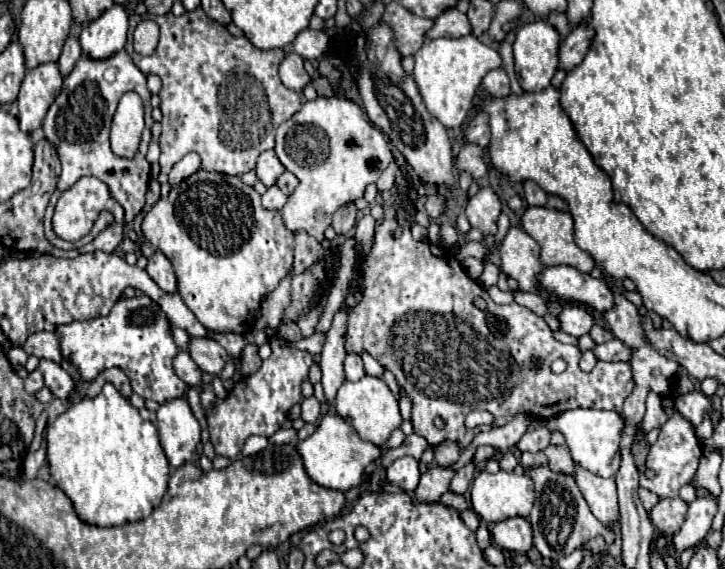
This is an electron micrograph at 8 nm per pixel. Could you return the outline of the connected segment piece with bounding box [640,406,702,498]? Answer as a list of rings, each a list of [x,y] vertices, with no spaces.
[[[674,406],[664,408],[664,412],[668,414],[668,422],[660,426],[658,442],[651,445],[646,458],[646,467],[654,472],[654,478],[640,476],[640,486],[654,492],[658,498],[678,498],[678,490],[684,484],[690,484],[690,480],[694,478],[698,470],[698,460],[702,456],[702,444],[696,438],[692,424],[684,420],[682,414]]]

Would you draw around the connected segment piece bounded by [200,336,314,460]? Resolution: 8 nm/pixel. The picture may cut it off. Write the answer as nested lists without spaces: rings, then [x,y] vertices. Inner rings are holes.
[[[272,336],[269,344],[272,349],[272,356],[262,362],[260,370],[252,376],[242,378],[234,384],[234,388],[228,392],[228,398],[218,400],[212,392],[212,384],[206,384],[202,388],[202,406],[208,418],[208,430],[210,440],[214,444],[214,450],[218,456],[226,456],[234,460],[246,442],[248,436],[264,436],[270,438],[286,420],[288,410],[294,404],[300,404],[304,400],[300,392],[302,380],[308,376],[312,362],[312,356],[304,350],[284,346],[278,336]]]

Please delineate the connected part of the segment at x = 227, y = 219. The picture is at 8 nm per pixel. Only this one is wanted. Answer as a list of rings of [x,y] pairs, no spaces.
[[[198,170],[174,186],[168,198],[160,198],[154,204],[154,208],[144,216],[142,232],[144,238],[156,250],[162,250],[172,262],[178,280],[178,294],[204,328],[212,332],[246,334],[254,326],[254,316],[258,314],[262,300],[292,268],[294,234],[286,230],[280,212],[264,210],[260,194],[238,176]]]

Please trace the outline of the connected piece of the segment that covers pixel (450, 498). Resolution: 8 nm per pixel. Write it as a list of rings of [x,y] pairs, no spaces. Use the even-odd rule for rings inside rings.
[[[446,492],[446,494],[442,494],[440,504],[450,506],[450,508],[456,508],[458,512],[462,512],[462,510],[466,510],[466,508],[468,508],[468,504],[466,504],[464,496],[458,496],[458,494],[454,494],[454,492]]]

